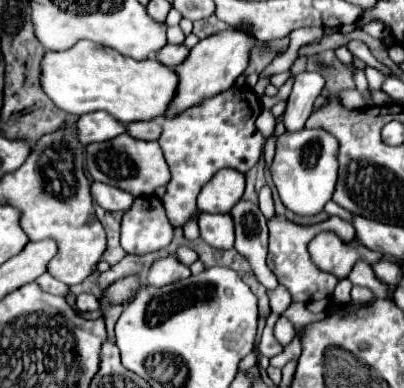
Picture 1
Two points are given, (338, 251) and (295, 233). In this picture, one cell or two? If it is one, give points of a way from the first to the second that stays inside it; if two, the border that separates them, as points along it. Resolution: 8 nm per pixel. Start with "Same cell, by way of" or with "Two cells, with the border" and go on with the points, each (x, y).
Two cells, with the border (338, 279), (333, 273), (325, 272), (315, 266), (308, 251), (309, 242), (317, 234), (324, 231), (336, 232), (340, 239), (345, 242), (356, 239)

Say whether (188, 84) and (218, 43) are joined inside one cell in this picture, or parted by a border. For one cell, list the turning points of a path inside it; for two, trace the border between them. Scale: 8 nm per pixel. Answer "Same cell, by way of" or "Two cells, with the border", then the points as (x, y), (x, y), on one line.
Same cell, by way of (209, 63)

